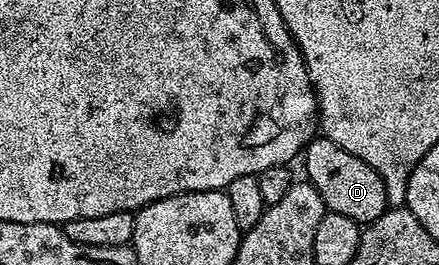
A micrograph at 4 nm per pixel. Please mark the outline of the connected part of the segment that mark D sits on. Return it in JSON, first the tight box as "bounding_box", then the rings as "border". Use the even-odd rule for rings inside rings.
{"bounding_box":[304,135,387,227],"border":[[[324,135],[315,136],[314,140],[306,146],[304,158],[306,157],[305,180],[320,191],[320,199],[324,199],[327,210],[336,215],[348,215],[359,225],[365,227],[371,225],[380,215],[387,211],[386,188],[382,177],[375,169],[368,167],[364,159],[344,151],[336,143],[332,143]]]}

